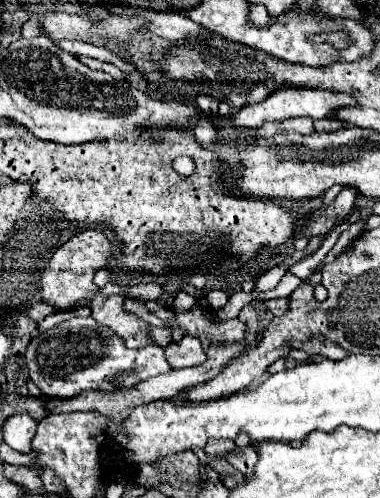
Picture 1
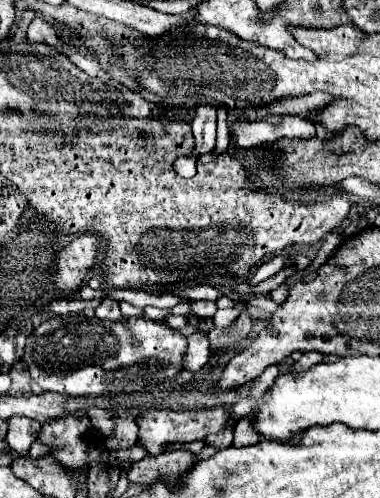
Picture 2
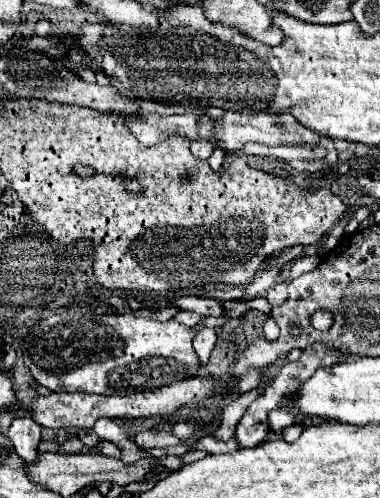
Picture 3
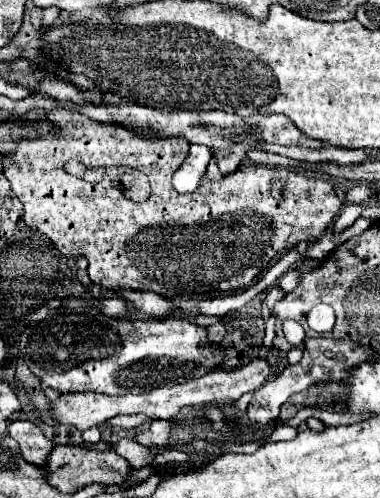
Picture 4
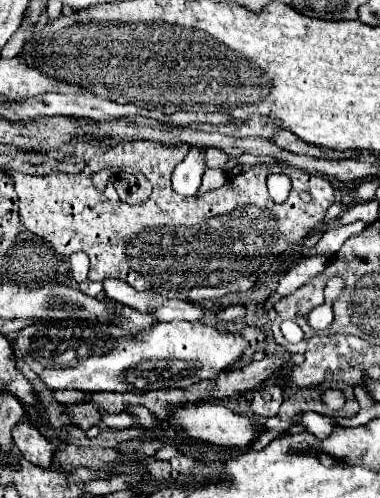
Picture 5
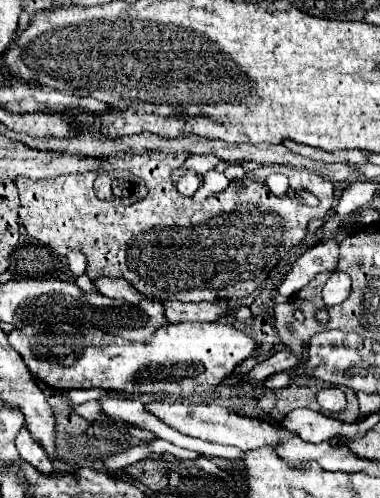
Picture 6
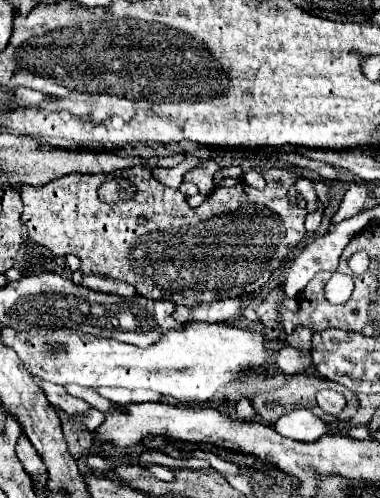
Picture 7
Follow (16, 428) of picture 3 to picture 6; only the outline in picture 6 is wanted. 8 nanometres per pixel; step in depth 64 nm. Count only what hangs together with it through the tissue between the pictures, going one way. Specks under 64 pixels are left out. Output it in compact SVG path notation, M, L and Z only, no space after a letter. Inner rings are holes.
M24 428L20 430L20 436L16 436L16 448L18 448L20 458L22 458L24 462L32 464L40 474L46 474L46 476L52 474L54 466L52 466L52 462L48 460L46 452L40 450L40 444L36 444L36 442L32 440L32 436L28 436L28 432L26 432Z

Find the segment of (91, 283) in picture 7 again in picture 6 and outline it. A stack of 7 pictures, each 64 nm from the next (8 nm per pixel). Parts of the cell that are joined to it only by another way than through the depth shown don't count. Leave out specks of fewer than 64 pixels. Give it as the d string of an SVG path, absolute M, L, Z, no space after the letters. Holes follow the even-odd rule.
M98 278L92 280L92 284L96 286L96 290L108 298L116 298L116 300L126 300L130 304L138 304L144 296L132 286L128 284L124 278Z

